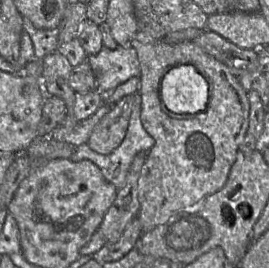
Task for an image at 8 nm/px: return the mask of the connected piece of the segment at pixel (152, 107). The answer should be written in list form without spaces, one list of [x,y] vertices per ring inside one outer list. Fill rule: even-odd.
[[[137,31],[130,42],[140,63],[141,122],[146,132],[154,139],[154,146],[147,152],[145,163],[138,179],[140,209],[138,219],[142,233],[164,224],[175,213],[192,206],[220,190],[227,182],[231,166],[236,160],[239,146],[245,137],[249,122],[249,101],[238,77],[220,61],[206,53],[193,41],[169,43],[156,40],[143,31]],[[191,64],[209,84],[206,106],[195,113],[174,113],[169,111],[160,98],[160,83],[165,72],[172,66]]]

